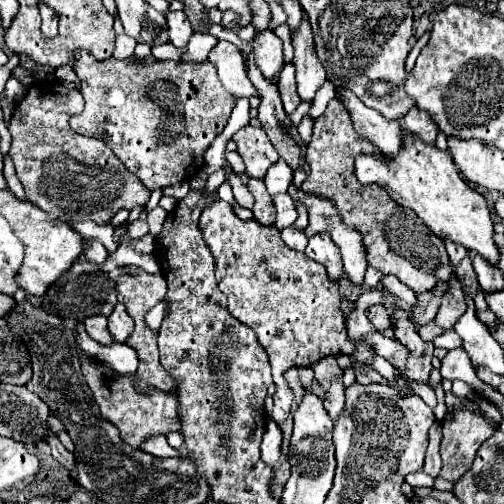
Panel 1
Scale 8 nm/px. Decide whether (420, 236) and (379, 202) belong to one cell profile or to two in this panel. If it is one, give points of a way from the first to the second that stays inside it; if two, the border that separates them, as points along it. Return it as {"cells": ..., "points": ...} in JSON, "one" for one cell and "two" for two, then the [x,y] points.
{"cells":"one","points":[[400,216]]}

